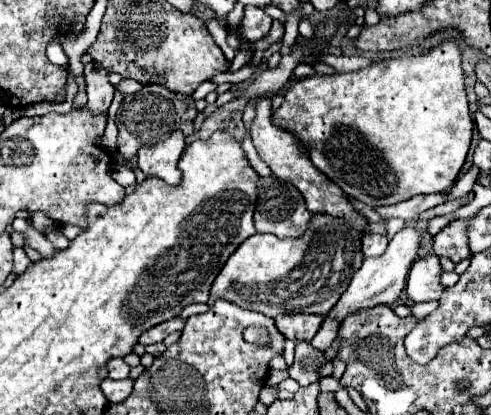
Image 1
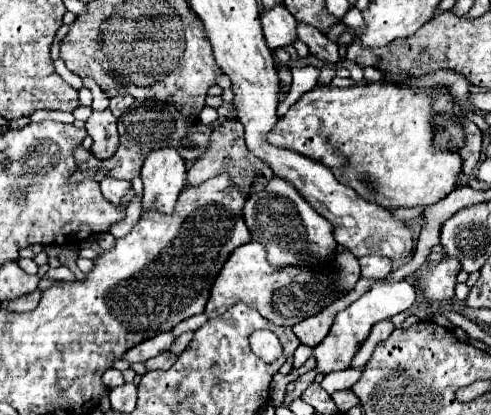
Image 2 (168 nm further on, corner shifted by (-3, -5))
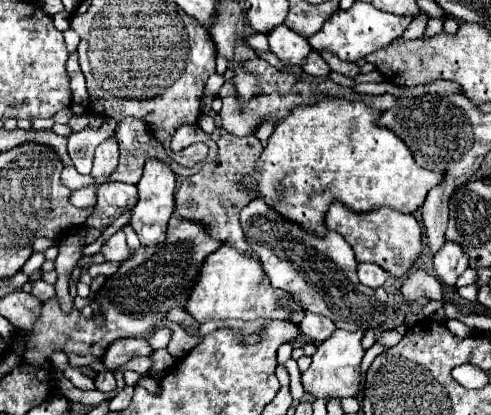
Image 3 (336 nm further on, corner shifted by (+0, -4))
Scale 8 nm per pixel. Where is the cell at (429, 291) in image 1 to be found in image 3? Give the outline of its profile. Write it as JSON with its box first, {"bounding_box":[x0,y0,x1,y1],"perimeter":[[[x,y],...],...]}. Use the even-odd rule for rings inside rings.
{"bounding_box":[434,241,468,285],"perimeter":[[[446,241],[444,247],[434,255],[434,275],[438,281],[446,285],[454,285],[456,279],[468,269],[468,257],[464,257],[464,251],[460,245]]]}

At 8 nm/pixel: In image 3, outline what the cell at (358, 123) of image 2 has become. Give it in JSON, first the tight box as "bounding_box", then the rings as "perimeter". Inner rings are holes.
{"bounding_box":[244,97,444,233],"perimeter":[[[324,97],[312,105],[298,105],[274,127],[274,133],[270,135],[260,157],[256,175],[244,183],[256,183],[258,195],[278,209],[278,213],[292,217],[292,221],[300,221],[300,225],[306,229],[316,229],[316,233],[326,229],[324,213],[334,199],[342,201],[352,211],[368,211],[372,207],[388,205],[402,213],[414,213],[424,205],[428,191],[436,187],[444,175],[418,167],[408,145],[404,145],[404,141],[392,129],[378,125],[380,115],[382,111],[370,107],[362,99],[348,101],[342,97]]]}

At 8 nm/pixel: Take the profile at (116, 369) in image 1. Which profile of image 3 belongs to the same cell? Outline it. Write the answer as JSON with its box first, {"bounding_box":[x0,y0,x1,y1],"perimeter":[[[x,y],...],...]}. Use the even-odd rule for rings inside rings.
{"bounding_box":[96,371,116,393],"perimeter":[[[110,371],[98,373],[98,377],[96,377],[96,389],[98,389],[98,391],[104,391],[104,393],[114,391],[114,389],[116,389],[116,379],[114,379],[114,375],[112,375]]]}

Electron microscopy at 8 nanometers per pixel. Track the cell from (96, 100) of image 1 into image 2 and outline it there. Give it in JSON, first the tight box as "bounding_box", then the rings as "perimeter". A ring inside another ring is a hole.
{"bounding_box":[85,110,119,160],"perimeter":[[[93,110],[93,114],[85,122],[85,130],[93,138],[91,154],[97,160],[107,160],[115,154],[119,146],[119,134],[117,134],[117,120],[111,114],[111,110],[103,110],[103,112]]]}

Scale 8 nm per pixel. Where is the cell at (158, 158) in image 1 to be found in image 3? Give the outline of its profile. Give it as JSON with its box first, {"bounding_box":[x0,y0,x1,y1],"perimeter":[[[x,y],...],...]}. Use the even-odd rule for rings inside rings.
{"bounding_box":[130,159,176,245],"perimeter":[[[148,159],[144,165],[144,175],[140,179],[138,187],[138,203],[132,209],[130,225],[140,237],[142,245],[158,245],[166,239],[166,225],[174,211],[174,189],[176,189],[176,175],[170,169],[166,161],[160,159]]]}

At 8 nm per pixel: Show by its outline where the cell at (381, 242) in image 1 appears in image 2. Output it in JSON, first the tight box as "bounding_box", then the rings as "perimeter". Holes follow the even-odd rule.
{"bounding_box":[359,254,393,278],"perimeter":[[[369,254],[369,256],[363,256],[359,258],[359,264],[361,264],[361,276],[363,278],[385,278],[391,270],[393,270],[393,262],[387,260],[385,256],[379,256],[379,254]]]}

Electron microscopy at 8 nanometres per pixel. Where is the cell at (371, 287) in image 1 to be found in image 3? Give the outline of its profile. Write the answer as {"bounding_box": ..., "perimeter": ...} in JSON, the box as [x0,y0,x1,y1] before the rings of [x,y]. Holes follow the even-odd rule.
{"bounding_box":[302,327,364,397],"perimeter":[[[362,327],[356,331],[336,329],[326,341],[322,341],[312,355],[312,365],[306,373],[302,373],[304,389],[310,391],[314,397],[356,397],[360,385],[360,361],[364,357],[362,337]]]}

